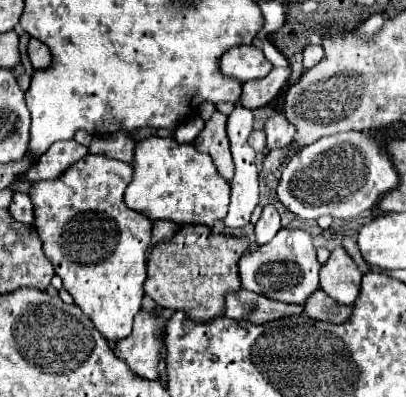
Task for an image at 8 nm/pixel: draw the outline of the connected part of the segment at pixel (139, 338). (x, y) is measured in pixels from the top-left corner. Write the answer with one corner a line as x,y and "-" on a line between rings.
140,311
134,317
134,331
116,345
116,357
126,361
136,375
146,379
158,379
156,357
160,357
160,329
164,327
164,317
154,311

